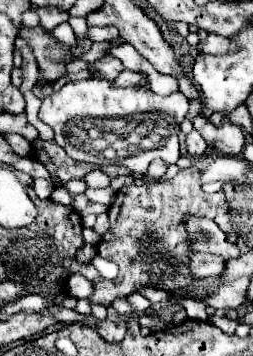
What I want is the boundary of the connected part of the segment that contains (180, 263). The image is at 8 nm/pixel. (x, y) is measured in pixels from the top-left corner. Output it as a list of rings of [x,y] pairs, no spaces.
[[[179,169],[179,173],[163,183],[151,185],[129,185],[117,191],[113,205],[109,207],[111,227],[97,245],[97,253],[119,265],[121,273],[117,279],[97,279],[95,293],[89,297],[91,303],[111,305],[115,297],[127,297],[139,287],[157,287],[169,293],[189,291],[195,285],[195,279],[189,275],[189,255],[187,251],[187,233],[183,227],[185,215],[209,217],[213,219],[229,237],[235,241],[235,231],[229,221],[229,205],[223,191],[207,195],[201,191],[199,169]]]

